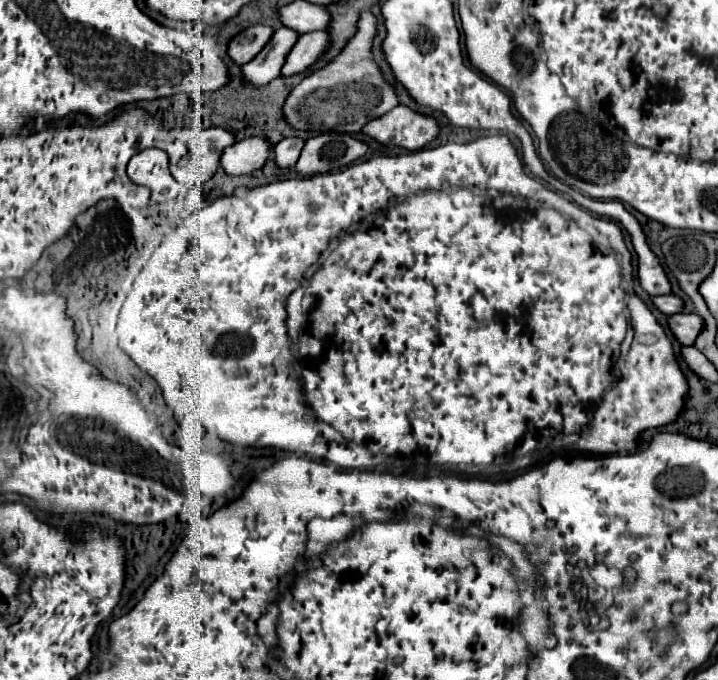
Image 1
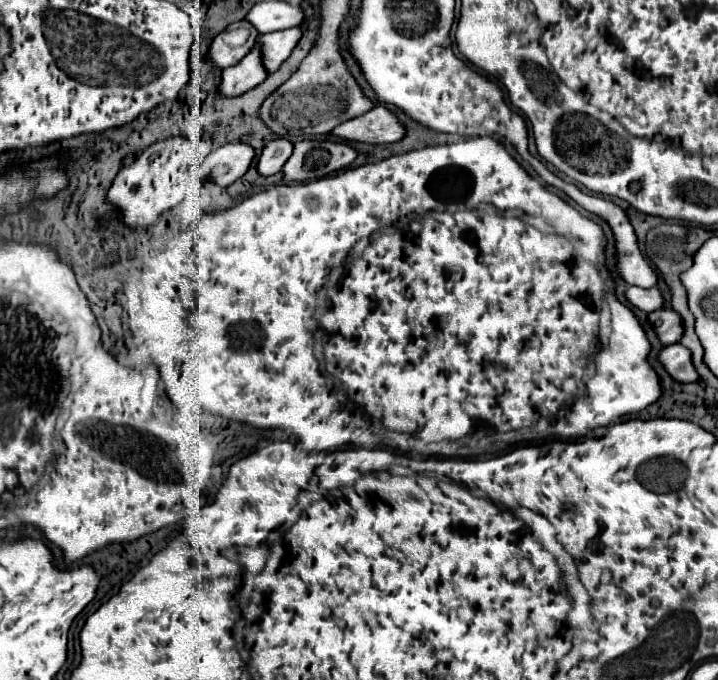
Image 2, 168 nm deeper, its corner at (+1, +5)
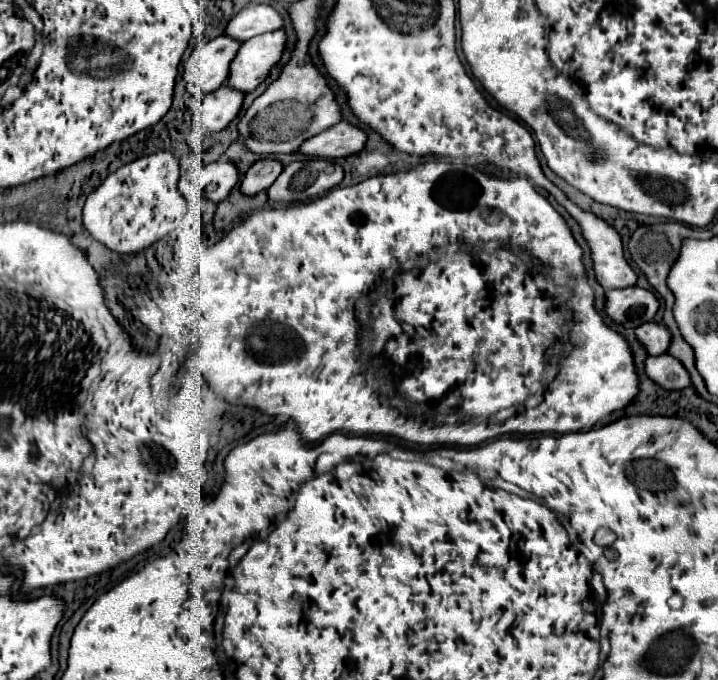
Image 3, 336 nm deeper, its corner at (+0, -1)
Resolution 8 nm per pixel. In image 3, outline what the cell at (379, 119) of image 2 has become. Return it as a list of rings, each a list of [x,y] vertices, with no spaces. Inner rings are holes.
[[[340,122],[320,132],[318,136],[308,138],[304,144],[300,144],[298,152],[318,158],[340,158],[360,152],[364,144],[366,144],[366,134],[360,128],[348,122]]]

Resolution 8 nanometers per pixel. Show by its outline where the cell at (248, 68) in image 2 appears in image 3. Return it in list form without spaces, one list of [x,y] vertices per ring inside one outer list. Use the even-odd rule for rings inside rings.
[[[220,86],[218,90],[210,92],[202,100],[200,116],[194,120],[192,126],[200,128],[206,134],[224,130],[228,126],[228,122],[232,122],[238,116],[242,100],[244,100],[242,92],[232,90],[228,86]]]

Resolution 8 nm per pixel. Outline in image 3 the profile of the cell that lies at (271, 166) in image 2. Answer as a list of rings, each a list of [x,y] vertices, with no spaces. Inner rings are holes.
[[[270,158],[258,160],[248,168],[244,180],[240,182],[240,192],[246,196],[258,194],[266,190],[280,176],[280,172],[282,172],[282,164],[278,160],[270,160]]]

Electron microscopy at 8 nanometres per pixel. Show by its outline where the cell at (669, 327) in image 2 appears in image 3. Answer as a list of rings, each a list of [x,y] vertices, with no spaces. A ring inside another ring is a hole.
[[[646,322],[646,324],[638,326],[634,334],[646,346],[646,350],[648,350],[650,356],[664,354],[668,350],[668,346],[670,346],[670,332],[662,324]]]

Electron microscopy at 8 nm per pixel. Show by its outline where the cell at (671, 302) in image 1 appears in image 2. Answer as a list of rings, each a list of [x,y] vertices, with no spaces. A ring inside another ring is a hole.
[[[631,286],[631,288],[627,290],[627,300],[629,300],[633,306],[637,306],[639,310],[643,310],[643,312],[655,312],[655,310],[663,308],[663,304],[665,304],[665,300],[663,300],[659,288],[647,288],[647,290],[645,290],[645,288]]]

